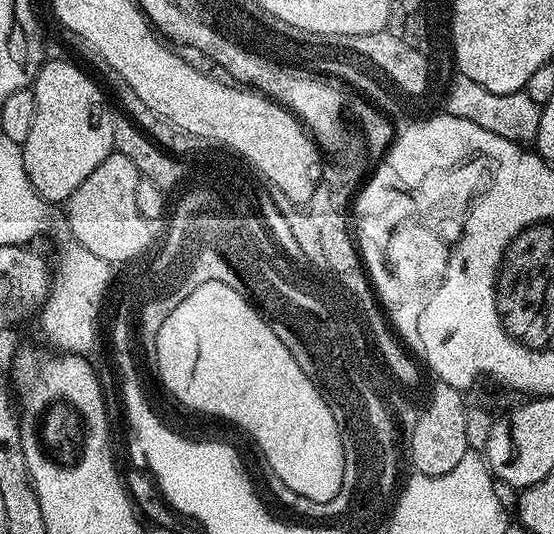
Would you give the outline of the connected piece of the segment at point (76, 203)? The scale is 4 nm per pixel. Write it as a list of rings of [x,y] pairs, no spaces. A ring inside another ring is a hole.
[[[113,151],[109,157],[102,159],[102,163],[98,163],[98,167],[86,175],[78,191],[67,199],[71,240],[109,263],[132,261],[144,252],[147,254],[153,226],[138,211],[138,183],[141,180],[138,167],[134,167],[126,155]]]

